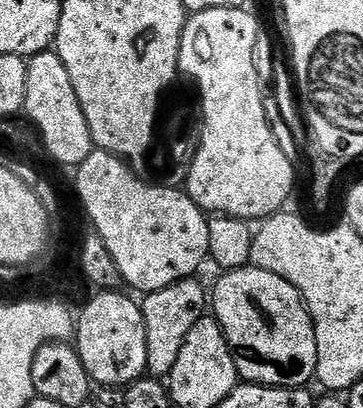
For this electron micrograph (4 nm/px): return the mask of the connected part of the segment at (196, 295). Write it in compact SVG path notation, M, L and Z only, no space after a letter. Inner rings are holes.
M198 277L186 278L169 288L152 290L142 299L143 323L145 324L145 344L147 345L147 374L152 378L166 379L177 364L177 356L189 336L193 324L205 316L209 306L209 294L203 291Z

